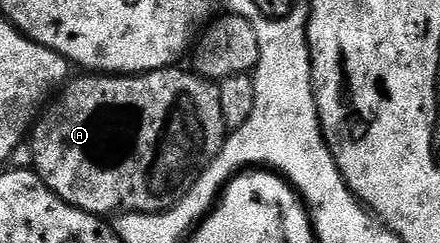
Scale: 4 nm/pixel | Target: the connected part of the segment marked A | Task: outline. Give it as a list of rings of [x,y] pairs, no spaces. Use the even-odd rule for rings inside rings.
[[[169,67],[155,69],[149,73],[126,73],[123,75],[80,75],[84,77],[78,78],[77,81],[69,80],[63,86],[59,96],[47,106],[43,116],[35,122],[30,133],[30,142],[32,141],[32,162],[30,165],[40,176],[40,182],[50,191],[54,191],[54,195],[61,197],[66,203],[87,213],[95,213],[101,219],[107,218],[109,216],[107,213],[116,213],[115,215],[167,213],[168,210],[176,208],[176,204],[187,195],[188,190],[194,187],[196,180],[206,171],[208,164],[220,154],[220,148],[223,147],[226,140],[226,126],[222,119],[222,102],[218,99],[217,86],[195,71],[187,69],[187,73],[186,70],[180,68]]]

